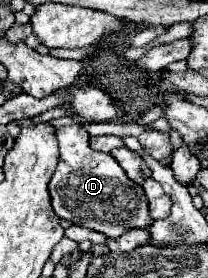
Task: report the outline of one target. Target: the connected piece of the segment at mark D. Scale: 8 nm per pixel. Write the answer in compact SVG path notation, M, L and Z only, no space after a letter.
M80 125L58 127L56 137L60 145L60 163L48 187L54 213L60 219L104 233L110 239L118 239L130 229L148 229L152 225L154 219L150 217L144 189L128 179L110 153L90 149L88 133Z

